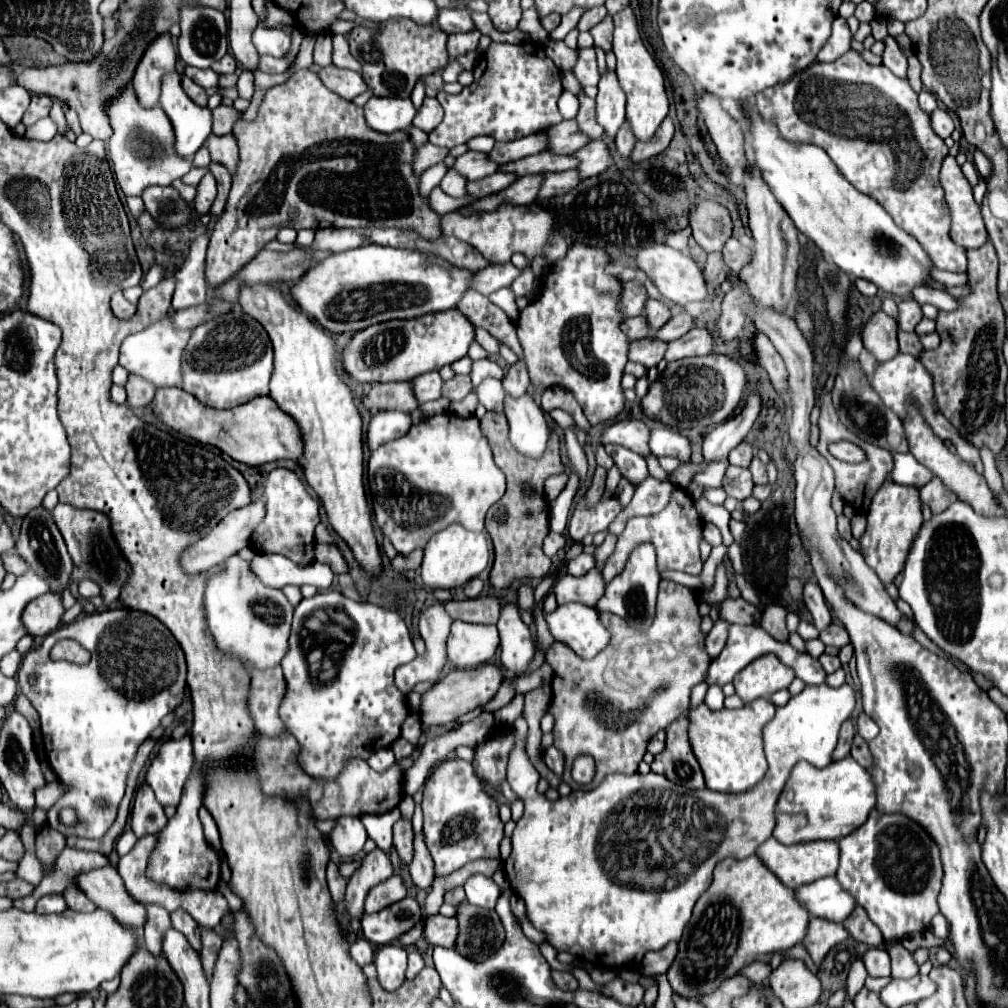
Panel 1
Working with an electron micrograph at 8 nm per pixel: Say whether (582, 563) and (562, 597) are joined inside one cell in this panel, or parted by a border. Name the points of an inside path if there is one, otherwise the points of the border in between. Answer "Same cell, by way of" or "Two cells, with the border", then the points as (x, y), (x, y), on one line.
Two cells, with the border (568, 574), (572, 577), (583, 577), (586, 573), (588, 573), (588, 571), (591, 571), (593, 568), (595, 568)

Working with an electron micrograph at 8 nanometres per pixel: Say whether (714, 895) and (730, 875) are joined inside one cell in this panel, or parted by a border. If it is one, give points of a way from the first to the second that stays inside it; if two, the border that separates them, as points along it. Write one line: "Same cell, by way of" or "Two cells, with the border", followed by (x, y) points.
Same cell, by way of (722, 885)

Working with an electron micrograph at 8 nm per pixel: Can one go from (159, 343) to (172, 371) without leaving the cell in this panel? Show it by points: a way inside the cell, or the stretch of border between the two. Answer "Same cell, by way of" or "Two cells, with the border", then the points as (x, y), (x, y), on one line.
Same cell, by way of (158, 357)

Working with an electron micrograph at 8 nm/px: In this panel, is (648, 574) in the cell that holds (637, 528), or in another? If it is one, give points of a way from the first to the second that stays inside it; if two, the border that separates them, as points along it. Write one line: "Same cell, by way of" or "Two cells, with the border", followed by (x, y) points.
Two cells, with the border (607, 582), (612, 581), (614, 577), (624, 572), (632, 551), (643, 544), (653, 545), (657, 557), (657, 568), (661, 574)

